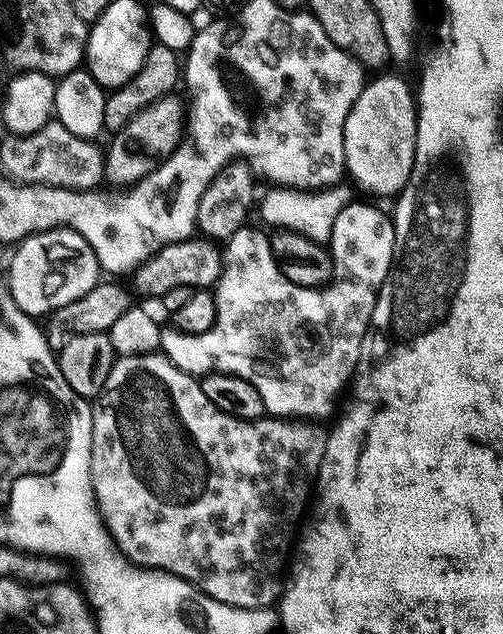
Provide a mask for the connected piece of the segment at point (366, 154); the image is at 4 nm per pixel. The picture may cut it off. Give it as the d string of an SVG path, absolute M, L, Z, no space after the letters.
M380 72L376 78L372 77L365 83L365 86L362 92L359 93L358 100L354 102L354 108L350 110L350 115L346 118L346 124L343 128L343 154L344 154L344 164L345 171L351 180L351 183L359 190L359 188L374 196L380 196L386 198L397 197L401 191L404 190L405 184L409 182L410 172L413 170L413 158L414 158L414 148L416 147L417 142L417 112L416 109L416 100L413 87L398 74L384 74L388 72Z

